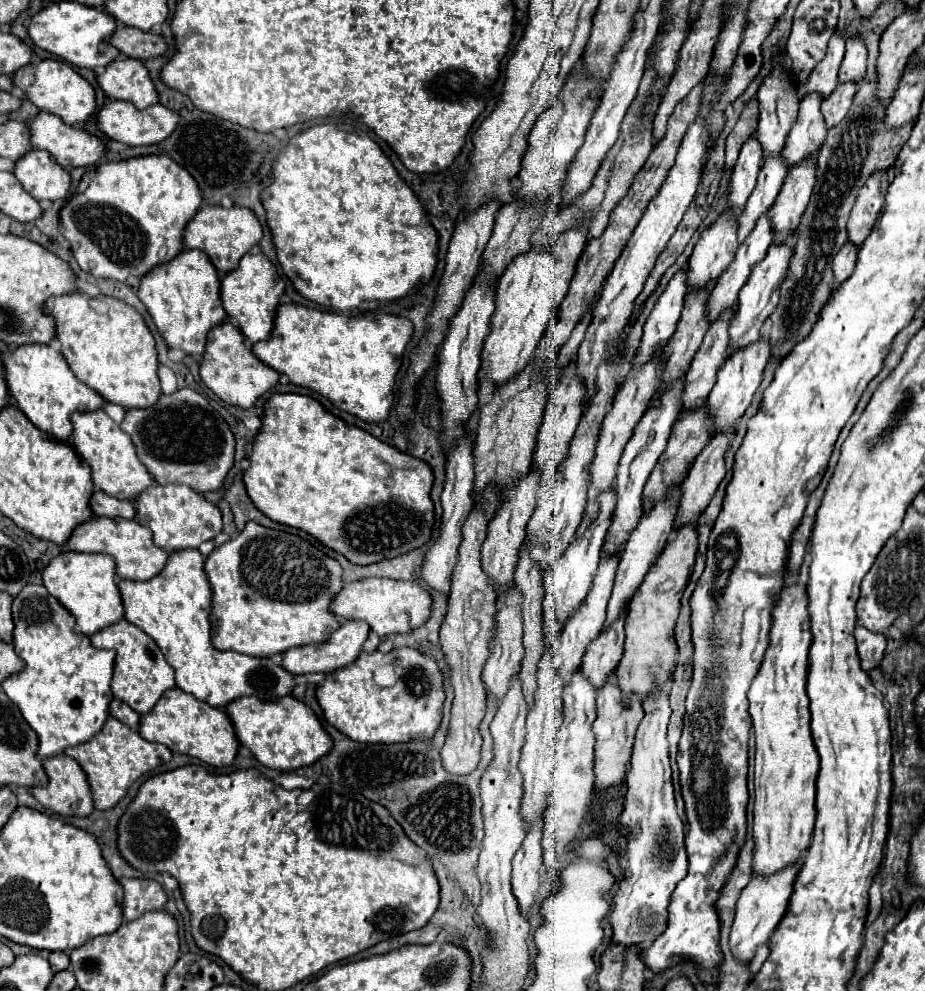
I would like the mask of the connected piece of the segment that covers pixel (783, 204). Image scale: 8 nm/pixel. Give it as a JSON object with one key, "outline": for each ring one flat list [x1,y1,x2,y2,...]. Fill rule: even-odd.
{"outline":[[810,156,808,160,802,160,800,164,788,168,784,186,768,212,774,224,776,242,784,242,794,232,794,228,798,228,802,212,806,210,810,192,814,188,816,162,818,158]]}

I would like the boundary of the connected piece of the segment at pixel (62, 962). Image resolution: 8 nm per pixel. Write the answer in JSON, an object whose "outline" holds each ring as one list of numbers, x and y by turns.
{"outline":[[52,952,48,960,50,960,54,972,58,972,58,970,66,970,66,968,70,966,70,956,68,956,68,952]]}

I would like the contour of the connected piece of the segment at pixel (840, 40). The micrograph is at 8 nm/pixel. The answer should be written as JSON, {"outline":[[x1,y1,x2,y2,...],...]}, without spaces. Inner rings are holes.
{"outline":[[836,30,830,38,828,50,824,60,814,68,808,82,798,86,798,96,804,96,808,92,820,92,822,98,826,98,834,86,838,84,838,66,844,58,844,46,846,46,846,30]]}

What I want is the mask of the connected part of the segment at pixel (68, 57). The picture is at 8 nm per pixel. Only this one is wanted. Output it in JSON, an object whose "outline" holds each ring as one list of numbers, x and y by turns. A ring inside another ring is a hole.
{"outline":[[78,2,50,4,44,10,40,10,28,26,30,38,34,40,36,46,56,54,68,64,90,68,90,70,106,68,106,64,110,64,120,56,118,48,110,44,110,34,114,34,114,30,116,30,116,24,114,20,110,20,110,16,106,16,106,12,94,6,82,6]]}

